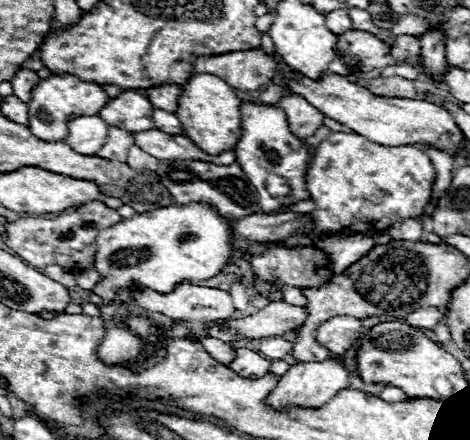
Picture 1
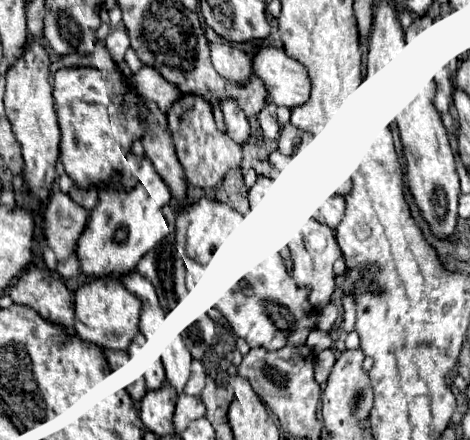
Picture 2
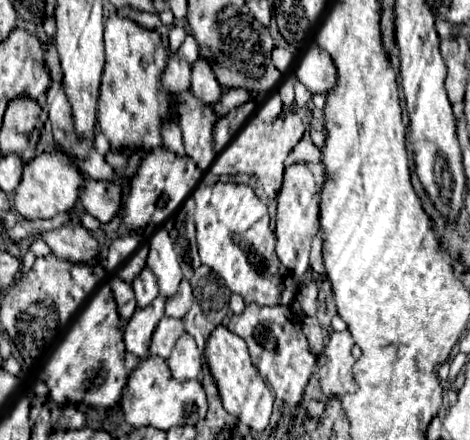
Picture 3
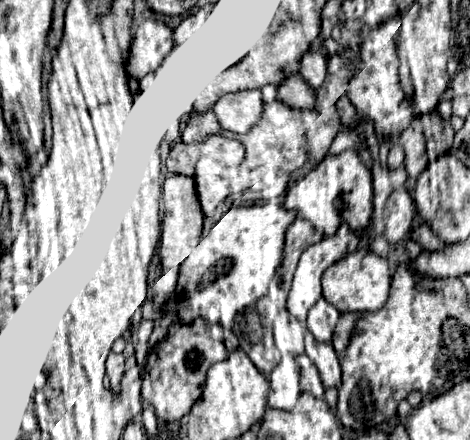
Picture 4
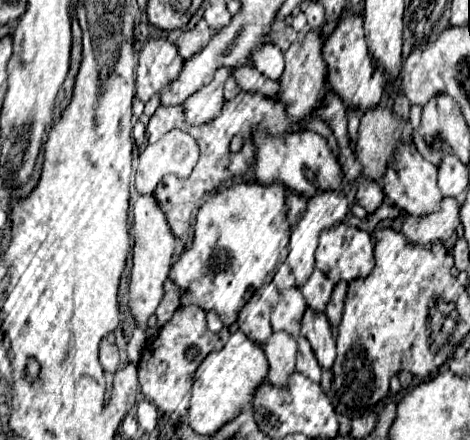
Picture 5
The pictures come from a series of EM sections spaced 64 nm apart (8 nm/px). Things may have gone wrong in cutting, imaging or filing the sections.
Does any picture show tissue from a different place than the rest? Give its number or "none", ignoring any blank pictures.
none

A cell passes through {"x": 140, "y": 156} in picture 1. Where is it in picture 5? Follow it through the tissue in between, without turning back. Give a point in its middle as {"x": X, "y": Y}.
{"x": 287, "y": 314}

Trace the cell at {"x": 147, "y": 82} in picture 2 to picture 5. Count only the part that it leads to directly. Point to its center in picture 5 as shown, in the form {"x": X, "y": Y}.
{"x": 267, "y": 60}

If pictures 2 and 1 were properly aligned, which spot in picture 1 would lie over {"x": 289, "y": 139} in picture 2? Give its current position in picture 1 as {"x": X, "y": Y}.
{"x": 251, "y": 361}

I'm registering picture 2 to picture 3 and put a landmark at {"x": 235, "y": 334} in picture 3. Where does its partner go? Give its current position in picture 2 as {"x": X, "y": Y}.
{"x": 242, "y": 379}

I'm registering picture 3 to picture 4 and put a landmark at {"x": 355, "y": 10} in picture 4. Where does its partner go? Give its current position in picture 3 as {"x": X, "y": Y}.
{"x": 161, "y": 8}

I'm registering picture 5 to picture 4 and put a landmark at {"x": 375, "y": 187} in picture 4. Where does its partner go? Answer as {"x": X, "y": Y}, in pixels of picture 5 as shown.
{"x": 347, "y": 172}

